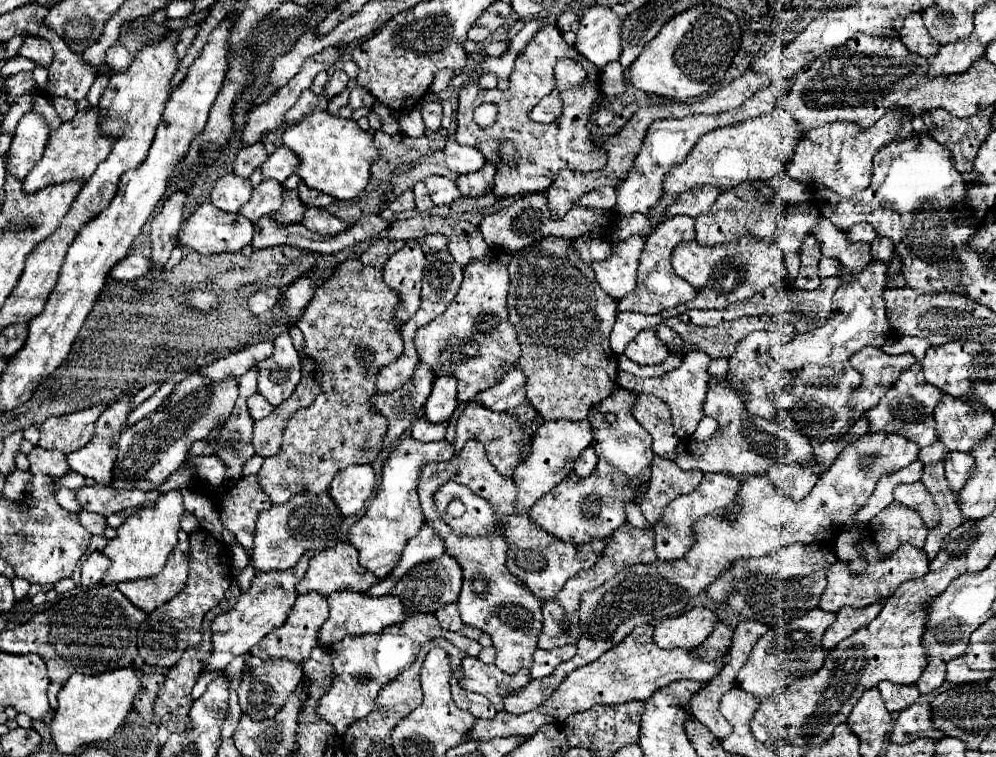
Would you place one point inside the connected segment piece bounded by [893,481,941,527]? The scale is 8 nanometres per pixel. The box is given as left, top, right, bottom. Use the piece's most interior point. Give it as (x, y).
(915, 495)

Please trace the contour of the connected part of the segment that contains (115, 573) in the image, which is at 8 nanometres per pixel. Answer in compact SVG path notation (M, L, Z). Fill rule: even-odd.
M183 489L169 491L161 495L151 507L137 509L133 515L125 519L125 523L117 529L117 537L109 539L103 553L111 559L111 569L105 573L103 583L121 583L121 581L133 581L133 579L145 579L157 575L171 549L177 543L177 533L181 529L181 517L185 513L183 507Z

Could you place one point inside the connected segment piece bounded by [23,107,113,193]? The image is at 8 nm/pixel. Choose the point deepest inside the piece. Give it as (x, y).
(74, 151)

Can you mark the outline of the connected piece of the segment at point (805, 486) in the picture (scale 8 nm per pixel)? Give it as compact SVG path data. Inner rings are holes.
M773 465L767 475L771 477L773 485L777 485L781 491L787 491L789 497L795 501L801 501L807 497L807 493L813 489L819 477L811 473L811 469L787 469L787 465Z

